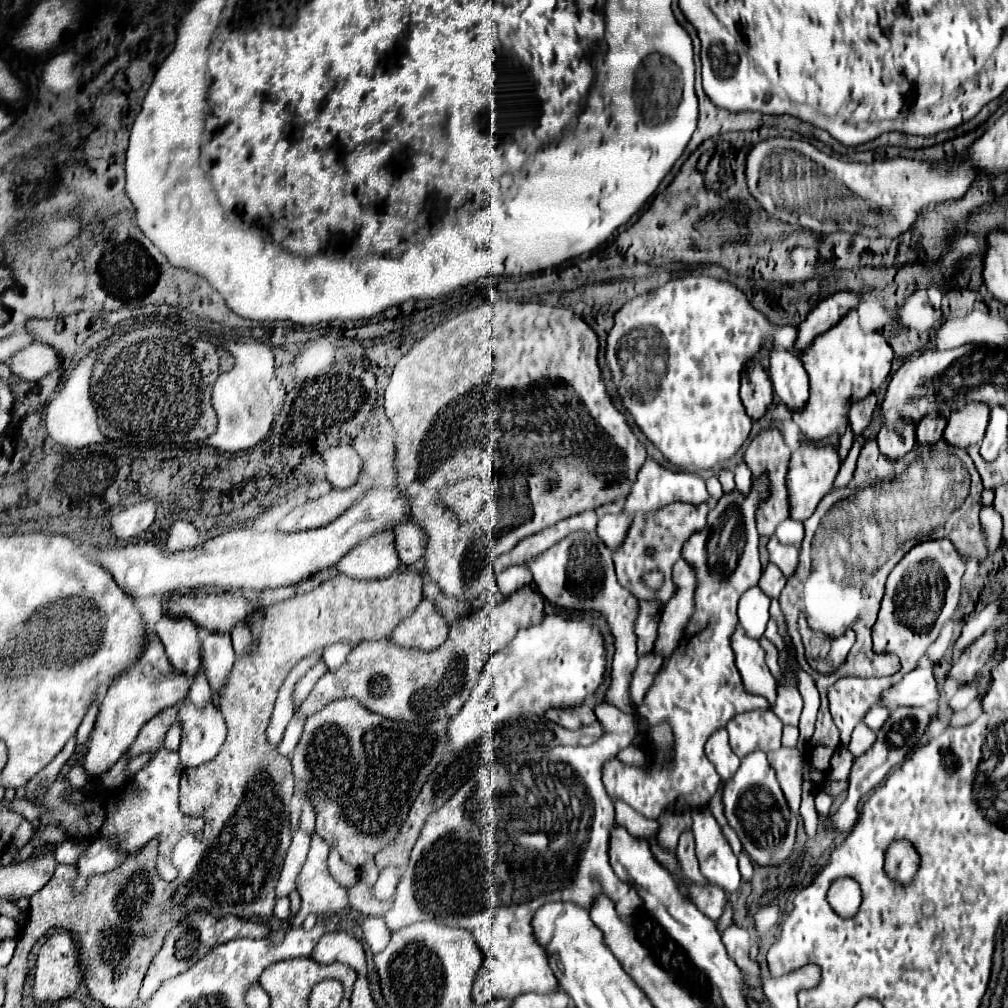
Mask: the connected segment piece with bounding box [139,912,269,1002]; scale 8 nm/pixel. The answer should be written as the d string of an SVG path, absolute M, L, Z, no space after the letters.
M193 912L193 914L189 914L179 926L175 926L169 932L163 948L153 958L153 962L151 962L145 978L143 978L141 992L139 992L139 1000L147 1002L165 980L169 980L169 978L185 972L185 970L189 970L213 946L223 944L223 942L229 942L233 938L263 938L263 936L267 936L267 932L269 932L269 928L265 924L249 922L249 920L243 920L243 918L237 918L237 916L213 918L211 914L205 914L205 912Z

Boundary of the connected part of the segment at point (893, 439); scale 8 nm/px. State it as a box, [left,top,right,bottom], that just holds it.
[877,424,915,460]

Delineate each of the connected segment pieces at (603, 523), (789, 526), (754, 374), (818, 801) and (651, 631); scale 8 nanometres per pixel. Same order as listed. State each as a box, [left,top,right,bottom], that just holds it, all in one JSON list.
[[597,514,629,550],[775,518,805,546],[741,364,773,420],[815,791,832,814],[637,602,661,656]]

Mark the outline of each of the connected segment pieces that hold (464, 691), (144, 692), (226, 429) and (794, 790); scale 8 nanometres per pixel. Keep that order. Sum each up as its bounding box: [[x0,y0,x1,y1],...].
[[297,588,545,722],[81,634,197,778],[205,342,273,452],[767,748,803,812]]

